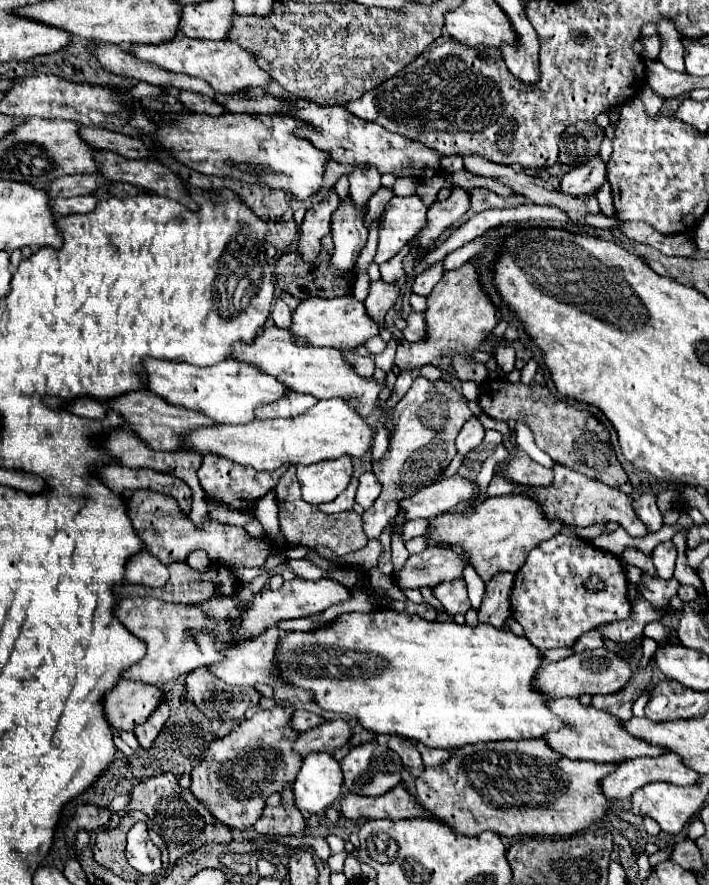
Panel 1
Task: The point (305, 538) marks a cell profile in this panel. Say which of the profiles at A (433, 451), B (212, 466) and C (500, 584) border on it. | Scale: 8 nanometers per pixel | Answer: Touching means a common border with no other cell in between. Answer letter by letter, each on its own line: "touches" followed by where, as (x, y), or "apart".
A: touches (362, 528)
B: touches (280, 477)
C: apart

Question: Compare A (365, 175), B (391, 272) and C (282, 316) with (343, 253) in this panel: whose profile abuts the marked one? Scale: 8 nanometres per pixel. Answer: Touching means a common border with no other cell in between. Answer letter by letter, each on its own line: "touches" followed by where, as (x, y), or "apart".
A: touches (355, 205)
B: apart
C: apart

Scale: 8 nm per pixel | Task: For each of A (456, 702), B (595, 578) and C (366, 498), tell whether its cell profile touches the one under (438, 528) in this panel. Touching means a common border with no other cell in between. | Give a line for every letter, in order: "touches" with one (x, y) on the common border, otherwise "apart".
A: apart
B: touches (536, 546)
C: apart

